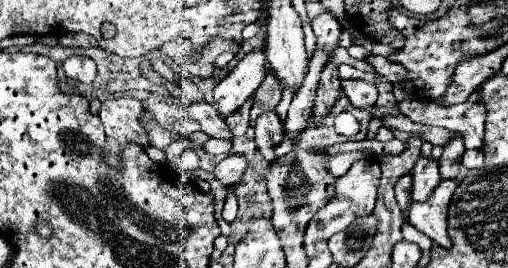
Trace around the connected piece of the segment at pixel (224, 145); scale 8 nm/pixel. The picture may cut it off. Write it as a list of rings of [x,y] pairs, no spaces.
[[[209,138],[209,142],[201,144],[201,148],[207,154],[213,154],[213,156],[217,156],[217,154],[229,154],[231,152],[231,146],[233,144],[229,140],[215,140],[215,138]]]

